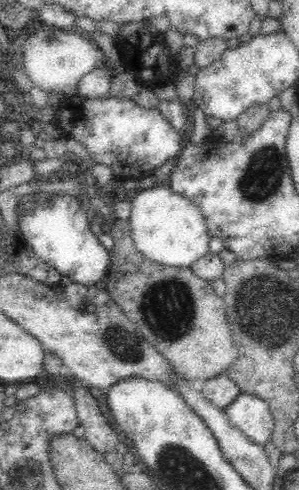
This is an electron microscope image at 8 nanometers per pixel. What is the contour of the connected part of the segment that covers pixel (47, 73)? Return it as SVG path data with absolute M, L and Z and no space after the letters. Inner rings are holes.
M45 26L43 30L37 30L33 36L27 36L19 50L19 67L23 69L33 86L40 88L47 96L59 94L62 100L79 95L78 82L88 72L97 67L108 66L103 51L76 30L67 32Z

